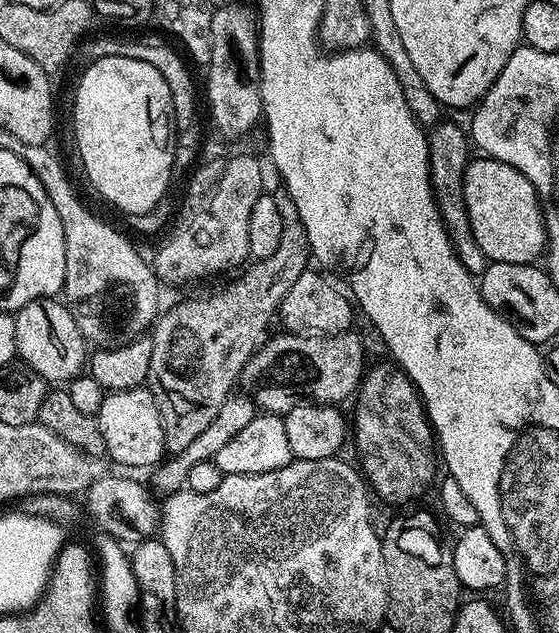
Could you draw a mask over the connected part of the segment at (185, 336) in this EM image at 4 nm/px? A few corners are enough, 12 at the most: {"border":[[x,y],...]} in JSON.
{"border":[[287,193],[272,256],[151,328],[165,452],[218,417],[310,248]]}

